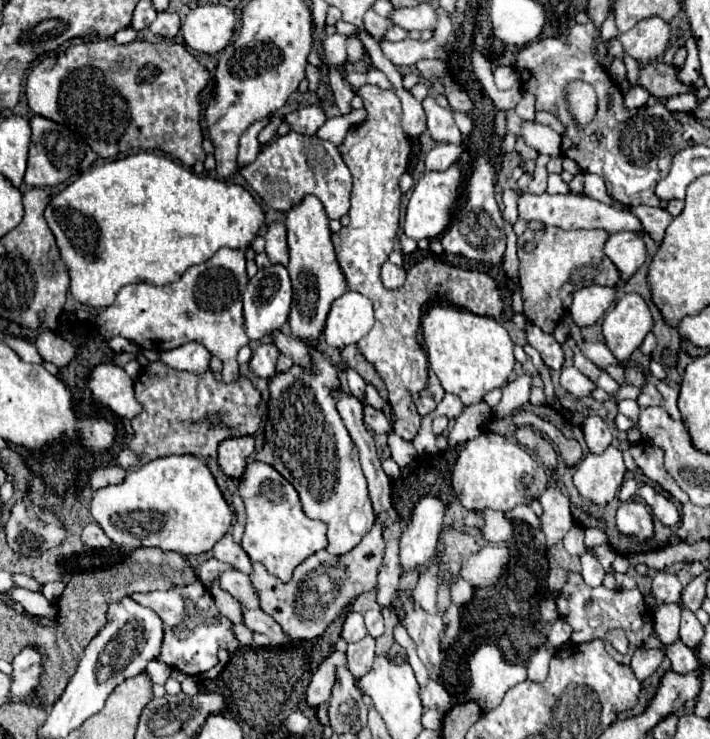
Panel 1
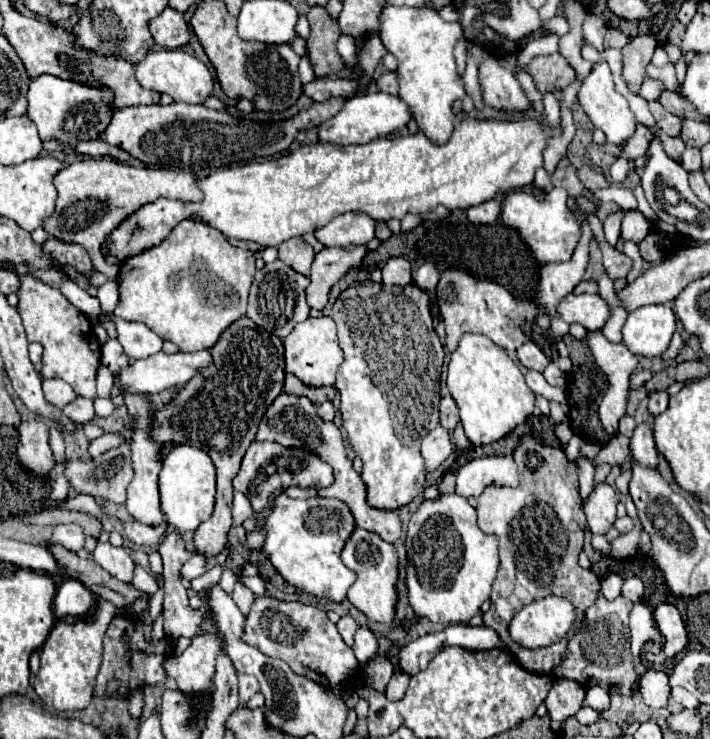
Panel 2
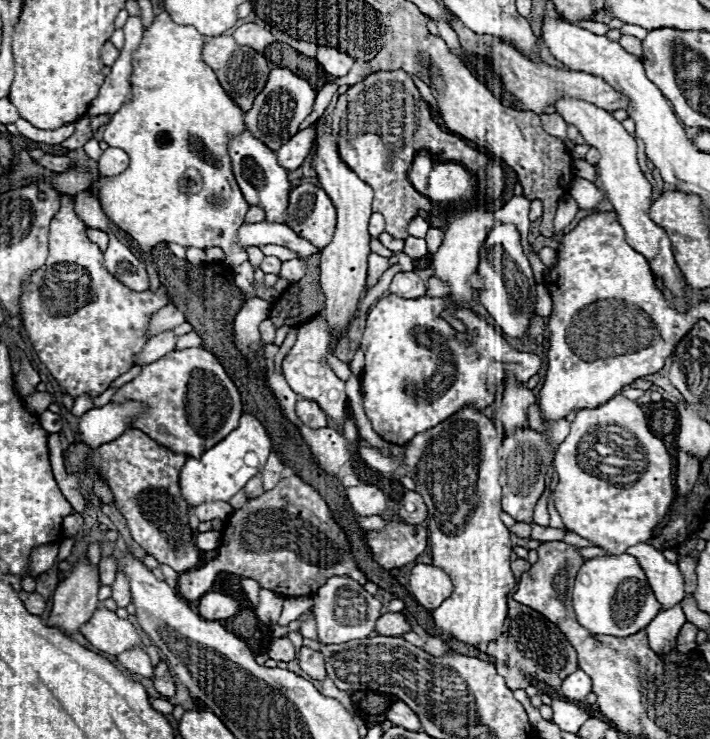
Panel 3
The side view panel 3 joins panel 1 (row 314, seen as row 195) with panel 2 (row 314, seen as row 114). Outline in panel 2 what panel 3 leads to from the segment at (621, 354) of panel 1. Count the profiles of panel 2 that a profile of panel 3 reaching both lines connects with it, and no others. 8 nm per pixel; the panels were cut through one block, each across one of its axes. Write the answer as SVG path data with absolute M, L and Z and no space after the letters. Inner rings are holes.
M568 294L558 304L558 314L568 324L578 322L586 330L602 330L612 310L598 294Z

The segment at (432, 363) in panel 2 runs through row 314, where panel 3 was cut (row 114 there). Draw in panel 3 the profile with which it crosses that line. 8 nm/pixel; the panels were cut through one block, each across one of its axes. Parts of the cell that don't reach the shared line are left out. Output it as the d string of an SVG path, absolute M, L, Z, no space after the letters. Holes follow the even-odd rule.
M404 70L376 72L362 82L350 86L348 92L340 94L332 124L336 126L336 144L340 158L374 188L374 208L386 220L386 232L396 240L406 240L410 222L420 210L432 210L432 202L418 194L408 180L408 170L418 152L426 150L438 158L450 158L464 164L478 180L480 198L496 200L504 192L506 174L502 166L490 156L470 148L458 136L452 136L432 120L428 104L422 100L410 74Z

